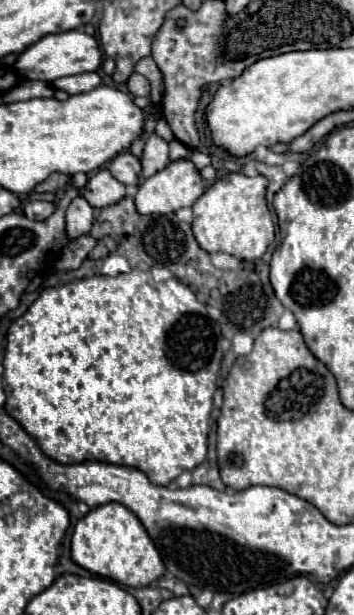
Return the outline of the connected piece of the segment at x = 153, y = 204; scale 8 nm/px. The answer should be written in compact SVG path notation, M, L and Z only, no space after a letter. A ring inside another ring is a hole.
M176 159L176 161L170 161L170 165L166 169L148 177L140 185L140 189L136 193L136 209L138 209L138 213L144 213L144 215L174 213L182 207L192 207L194 201L204 193L204 187L206 187L206 183L204 183L200 171L196 169L196 165L190 159Z

